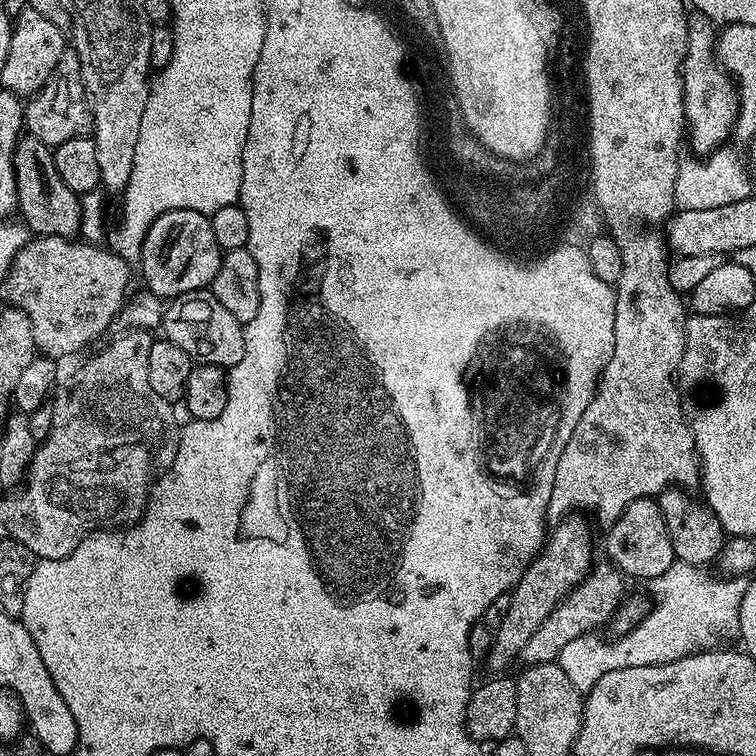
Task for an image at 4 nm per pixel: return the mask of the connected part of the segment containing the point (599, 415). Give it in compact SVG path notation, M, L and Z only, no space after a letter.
M628 232L624 240L619 241L619 246L622 249L622 274L614 286L614 354L610 362L606 362L594 398L590 406L586 406L586 414L578 418L578 426L574 426L574 434L570 434L570 442L566 442L566 450L562 450L558 461L553 490L548 495L546 520L552 526L559 524L565 516L580 513L596 516L601 529L607 530L630 502L659 497L673 485L696 490L702 484L700 458L684 418L680 389L674 379L684 353L686 300L668 281L670 252L665 237L656 232Z

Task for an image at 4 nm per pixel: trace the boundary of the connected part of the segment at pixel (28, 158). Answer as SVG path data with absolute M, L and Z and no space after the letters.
M24 134L12 152L12 169L16 178L16 206L19 219L29 233L36 236L75 237L80 232L81 197L58 174L54 166L53 149L38 142L38 138Z

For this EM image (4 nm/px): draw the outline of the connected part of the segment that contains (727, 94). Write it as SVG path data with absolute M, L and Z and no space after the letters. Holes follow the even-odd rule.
M696 14L688 21L688 49L684 55L684 119L686 136L692 139L693 153L707 154L733 135L736 116L740 113L740 98L731 76L716 61L717 29L713 21ZM713 28L713 29L712 29Z

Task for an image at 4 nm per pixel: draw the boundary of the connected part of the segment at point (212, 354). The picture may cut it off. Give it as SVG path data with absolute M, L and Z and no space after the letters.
M190 292L186 296L175 297L164 309L162 332L167 340L174 342L174 346L182 346L182 350L186 350L186 354L190 354L193 361L217 364L219 368L225 370L231 370L235 364L242 362L244 325L238 318L234 318L234 314L230 314L230 310L226 310L226 306L222 306L222 302L218 302L216 296L211 294Z

